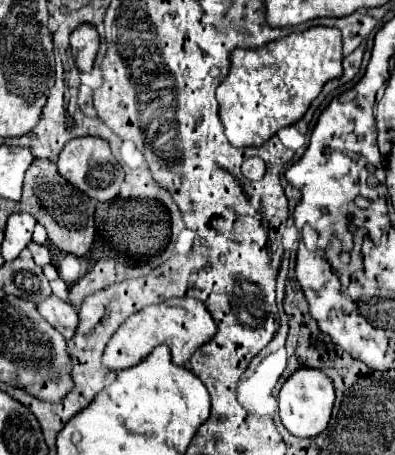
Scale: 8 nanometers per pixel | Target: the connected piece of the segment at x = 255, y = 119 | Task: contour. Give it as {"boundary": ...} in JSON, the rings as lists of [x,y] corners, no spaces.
{"boundary":[[[313,26],[261,48],[233,50],[229,74],[217,88],[219,120],[229,142],[237,148],[261,146],[279,128],[295,124],[319,96],[325,82],[343,74],[341,60],[341,32],[331,26]]]}

